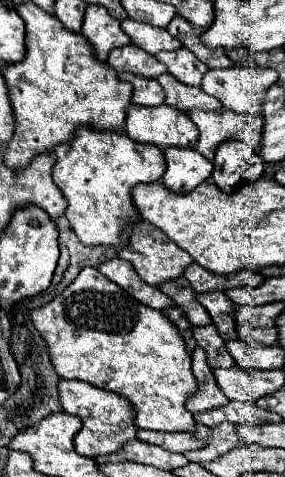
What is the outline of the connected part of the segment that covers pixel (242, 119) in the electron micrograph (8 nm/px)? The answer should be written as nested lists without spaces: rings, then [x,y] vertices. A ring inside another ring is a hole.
[[[226,108],[216,112],[190,110],[188,116],[198,126],[198,132],[200,132],[196,150],[208,160],[214,158],[216,148],[226,140],[242,140],[254,150],[260,146],[262,116],[236,114]]]

